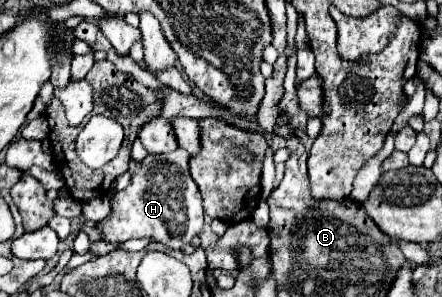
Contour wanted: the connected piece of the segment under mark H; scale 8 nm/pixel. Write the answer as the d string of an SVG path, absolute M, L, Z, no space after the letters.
M182 148L166 156L146 156L142 164L132 160L130 186L112 198L112 216L98 226L104 240L126 242L128 238L152 238L154 242L162 242L172 250L180 250L184 244L190 244L192 236L200 234L202 230L204 212L202 196L190 176L188 160L190 154L182 152Z

